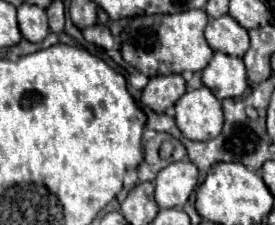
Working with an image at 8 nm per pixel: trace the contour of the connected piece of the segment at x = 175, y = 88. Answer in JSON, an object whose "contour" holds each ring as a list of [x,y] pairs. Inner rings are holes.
{"contour":[[[180,74],[156,76],[150,78],[146,88],[142,90],[140,102],[152,108],[156,114],[164,114],[166,108],[174,106],[176,100],[186,92],[186,82]]]}

